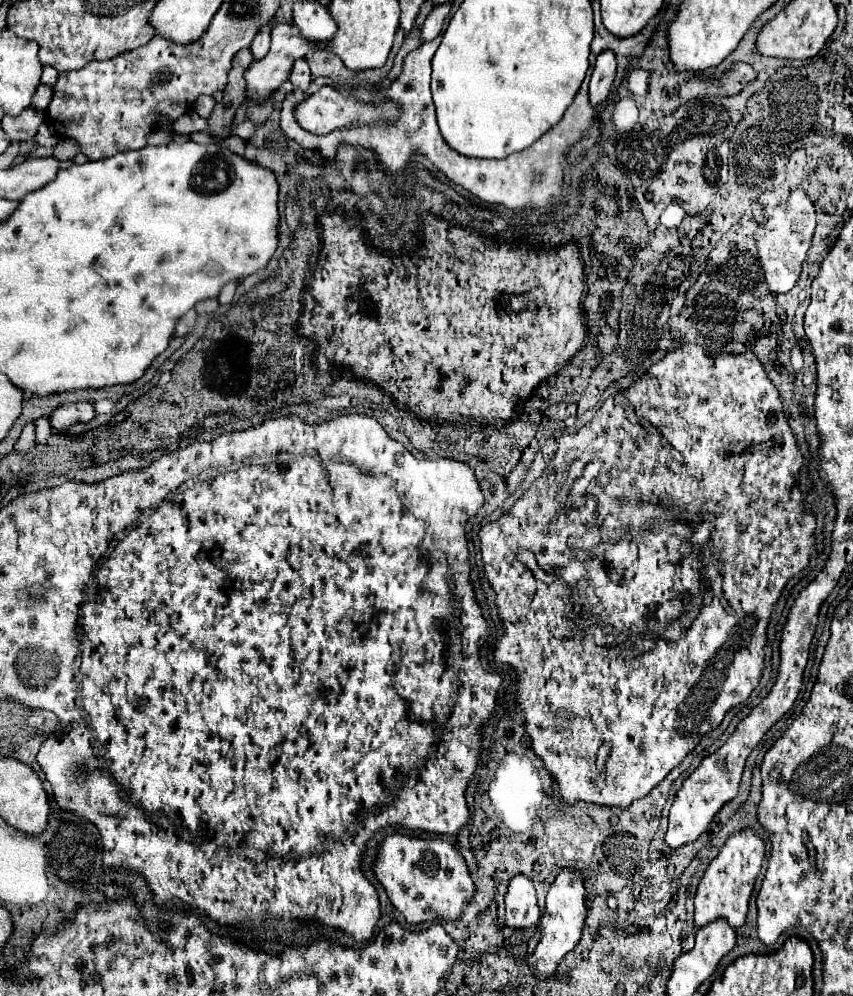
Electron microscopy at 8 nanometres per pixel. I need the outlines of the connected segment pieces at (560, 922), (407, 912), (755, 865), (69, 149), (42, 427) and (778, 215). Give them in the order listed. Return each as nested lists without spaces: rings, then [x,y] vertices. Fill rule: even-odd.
[[[564,869],[556,877],[556,881],[550,885],[550,889],[548,889],[544,913],[540,917],[540,923],[536,925],[534,937],[528,941],[526,963],[528,963],[530,971],[538,979],[550,977],[556,971],[556,967],[562,961],[562,957],[576,947],[576,943],[580,941],[582,929],[584,929],[584,919],[586,919],[586,889],[584,889],[584,879],[582,879],[580,873]]]
[[[400,833],[388,835],[380,843],[372,871],[388,893],[392,905],[408,923],[454,921],[474,897],[474,883],[464,859],[444,839],[420,839]]]
[[[750,829],[734,833],[726,841],[722,851],[708,865],[696,889],[694,903],[696,903],[696,925],[698,927],[708,925],[710,921],[716,921],[718,917],[726,919],[734,929],[744,925],[746,911],[748,911],[748,899],[752,895],[754,881],[762,865],[762,857],[764,857],[764,841]]]
[[[60,137],[52,156],[59,161],[65,161],[72,159],[76,153],[79,153],[78,144],[74,141],[70,141],[70,139]]]
[[[48,417],[36,419],[34,425],[36,425],[36,445],[46,445],[46,441],[48,441],[48,437],[50,437],[50,433],[52,433]]]
[[[802,189],[790,191],[788,199],[780,203],[776,211],[762,225],[758,225],[754,241],[758,247],[758,259],[760,259],[770,293],[774,295],[788,293],[796,285],[802,271],[802,263],[812,243],[814,227],[816,227],[816,213],[814,213],[812,201]]]

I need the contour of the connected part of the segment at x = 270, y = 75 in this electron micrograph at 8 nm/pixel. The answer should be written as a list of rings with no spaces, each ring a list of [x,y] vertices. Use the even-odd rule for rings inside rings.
[[[278,23],[278,25],[274,25],[274,29],[272,29],[272,43],[270,43],[270,51],[268,51],[268,55],[264,57],[264,59],[260,59],[260,61],[254,61],[250,67],[248,67],[248,71],[246,71],[246,93],[248,93],[248,97],[254,97],[254,99],[258,99],[258,101],[264,101],[264,99],[268,99],[270,95],[272,95],[272,91],[274,89],[278,89],[286,79],[288,79],[288,75],[290,75],[290,67],[292,67],[292,63],[296,61],[296,59],[302,59],[302,57],[306,57],[310,51],[314,51],[316,49],[316,45],[310,45],[310,41],[306,41],[306,39],[302,39],[302,35],[298,33],[298,27],[294,25],[294,23]]]

